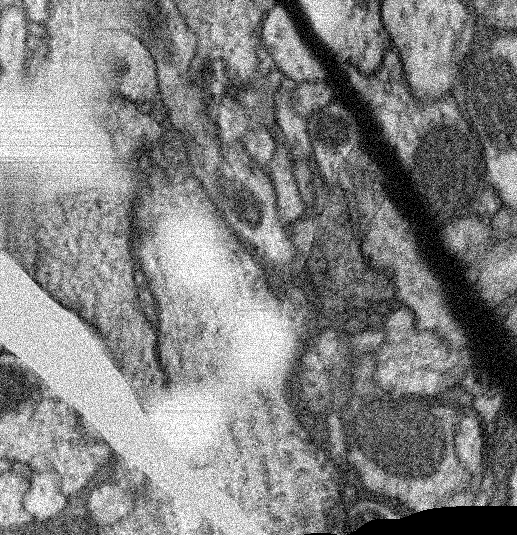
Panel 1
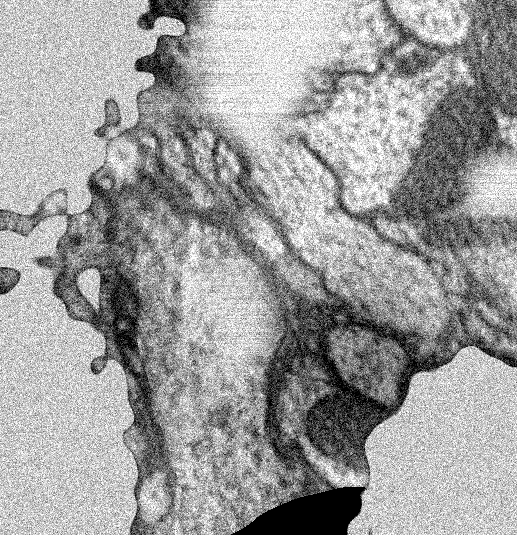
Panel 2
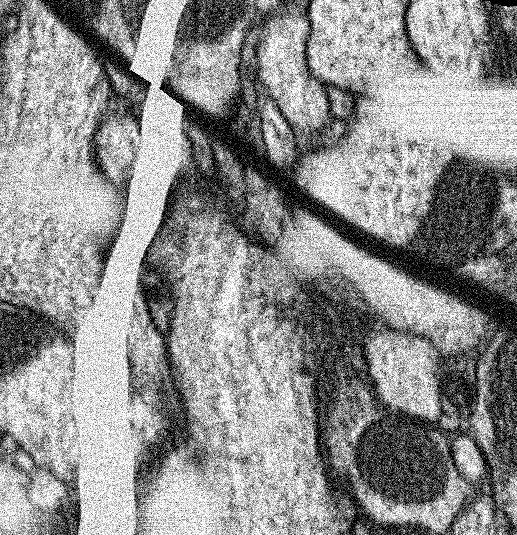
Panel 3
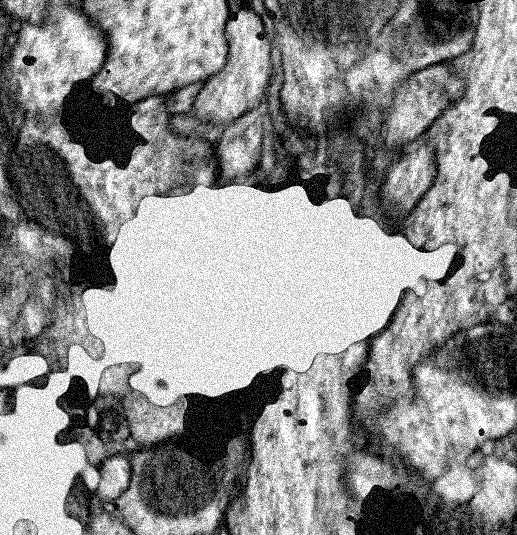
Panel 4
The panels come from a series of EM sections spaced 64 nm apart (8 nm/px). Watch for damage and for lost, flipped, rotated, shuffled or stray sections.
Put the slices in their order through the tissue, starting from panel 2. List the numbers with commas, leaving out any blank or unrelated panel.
2, 3, 4, 1

